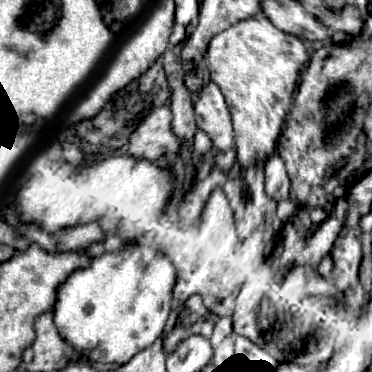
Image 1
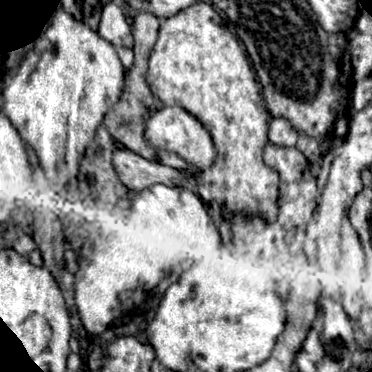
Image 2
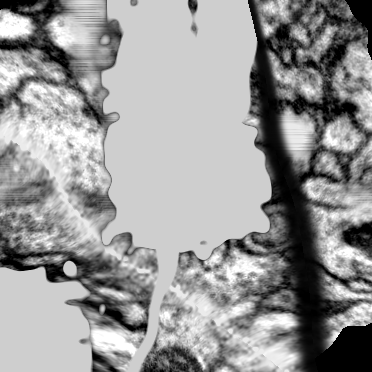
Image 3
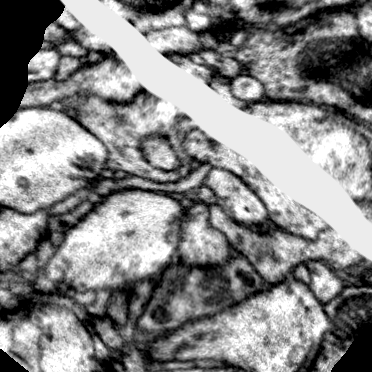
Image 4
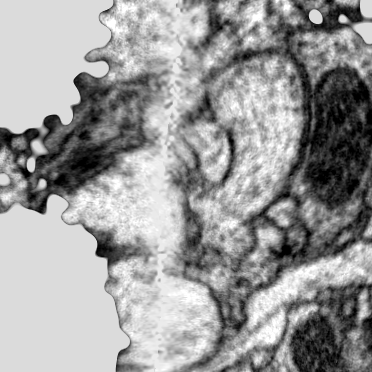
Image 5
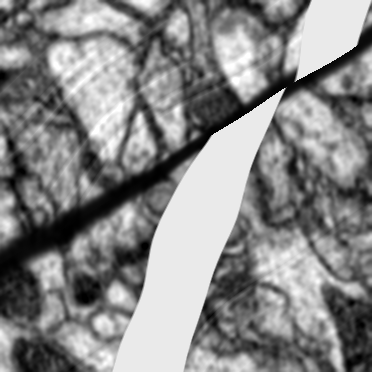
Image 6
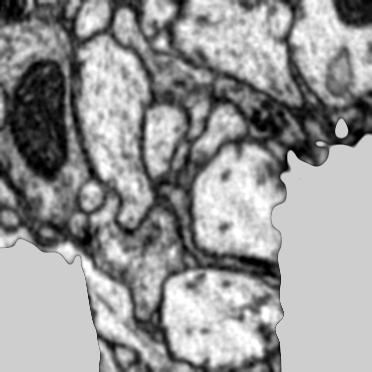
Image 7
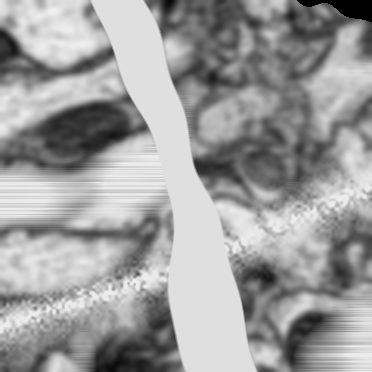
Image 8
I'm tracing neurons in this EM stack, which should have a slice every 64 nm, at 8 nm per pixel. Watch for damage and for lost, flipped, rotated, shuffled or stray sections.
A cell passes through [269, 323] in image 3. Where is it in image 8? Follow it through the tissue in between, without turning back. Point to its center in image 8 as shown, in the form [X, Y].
[355, 253]

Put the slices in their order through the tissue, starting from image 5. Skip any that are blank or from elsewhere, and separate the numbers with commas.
5, 2, 7, 4, 1, 8, 3, 6

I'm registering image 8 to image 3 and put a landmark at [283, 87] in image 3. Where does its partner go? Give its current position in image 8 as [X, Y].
[210, 39]

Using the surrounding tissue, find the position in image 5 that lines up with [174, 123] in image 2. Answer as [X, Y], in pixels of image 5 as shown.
[216, 139]

